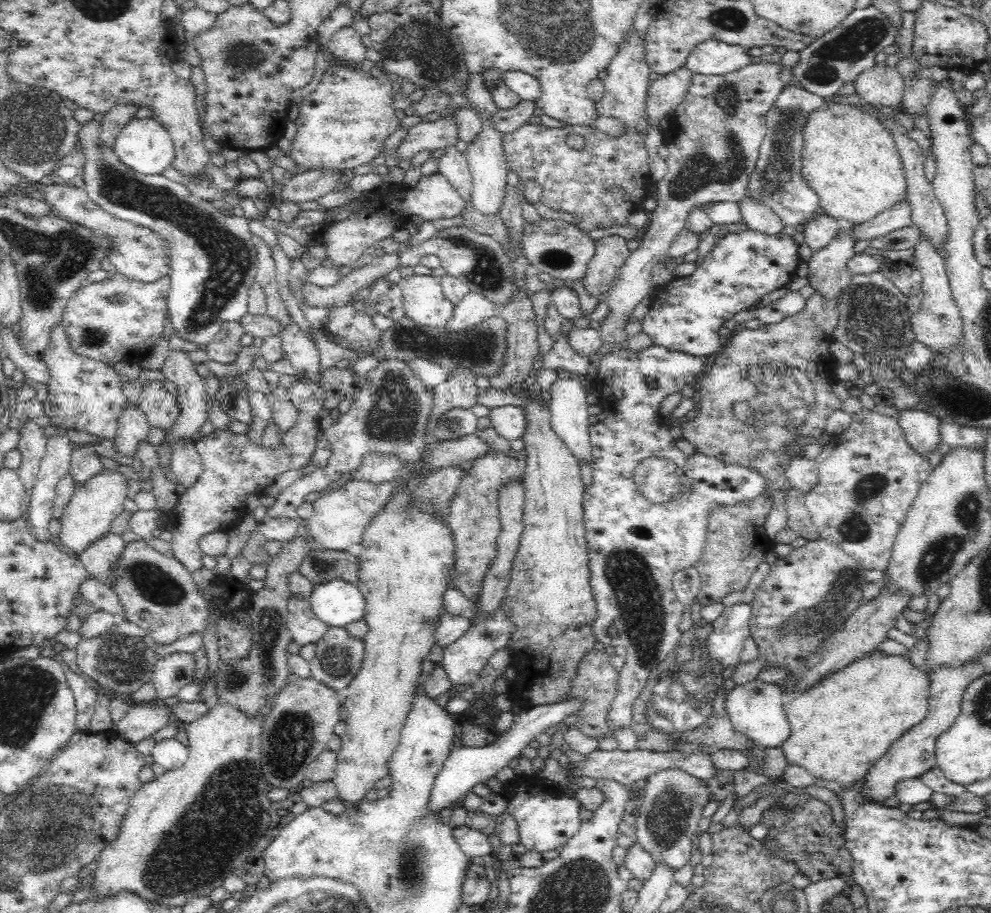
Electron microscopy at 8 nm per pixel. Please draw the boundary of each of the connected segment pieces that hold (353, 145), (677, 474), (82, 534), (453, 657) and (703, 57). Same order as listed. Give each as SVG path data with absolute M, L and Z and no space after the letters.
M332 64L323 73L320 84L314 92L306 95L299 103L299 115L295 119L297 133L290 145L290 157L296 165L306 167L326 166L331 169L354 169L372 162L384 150L386 138L398 130L400 118L396 117L392 81L386 76L368 76L358 68Z
M658 456L643 458L634 469L633 479L642 496L653 503L670 502L680 490L691 486L682 468Z
M103 468L98 476L90 478L88 482L76 488L72 499L59 518L58 540L64 548L72 550L79 556L92 542L100 540L104 534L111 531L112 520L118 518L118 514L124 510L125 500L130 497L128 496L130 486L127 480L120 472Z
M500 606L484 622L478 620L474 624L469 624L468 630L466 630L465 634L462 634L462 637L458 638L456 642L452 642L452 645L444 647L441 665L448 675L450 683L456 687L458 685L468 685L476 682L480 670L489 663L488 659L492 654L501 648L505 648L513 630L513 624L511 624L510 620L507 620L505 612L503 612L503 606Z
M706 39L695 44L685 67L693 74L722 76L750 64L749 56L743 46Z

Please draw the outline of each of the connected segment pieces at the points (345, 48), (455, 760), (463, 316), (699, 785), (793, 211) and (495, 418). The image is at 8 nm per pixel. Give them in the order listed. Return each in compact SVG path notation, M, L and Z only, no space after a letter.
M351 25L339 29L327 43L329 56L342 62L362 64L371 54L360 38L361 35Z
M566 700L554 703L552 705L541 705L526 710L526 713L520 712L515 718L514 724L502 736L498 736L494 744L482 748L456 748L450 752L449 758L445 761L442 771L437 775L433 782L432 791L430 792L430 805L428 809L439 813L446 807L458 805L467 792L475 787L475 784L486 781L488 778L495 777L497 772L512 759L518 758L521 750L530 745L536 736L545 733L545 729L558 723L562 723L564 718L575 715L582 709L581 700Z
M470 291L458 304L455 304L452 318L444 326L444 331L458 332L484 322L487 318L496 316L497 306L484 296Z
M678 769L648 777L637 821L637 842L656 864L665 864L674 873L690 860L692 837L697 834L703 808L710 801L705 788L703 779L690 777Z
M796 83L786 84L766 114L767 130L758 150L754 172L748 178L746 195L771 208L784 226L800 229L821 212L818 195L807 185L799 170L805 120L814 109L821 109L822 106L826 106L826 99Z
M502 406L490 409L488 415L492 421L494 431L506 440L522 438L526 430L526 415L524 409L519 406Z

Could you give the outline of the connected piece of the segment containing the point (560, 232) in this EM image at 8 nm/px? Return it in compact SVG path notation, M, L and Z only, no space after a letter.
M541 218L539 226L525 222L521 248L532 271L549 275L551 281L560 285L566 280L572 282L582 280L586 276L586 270L588 270L587 264L595 254L595 242L578 226L562 220L544 218Z

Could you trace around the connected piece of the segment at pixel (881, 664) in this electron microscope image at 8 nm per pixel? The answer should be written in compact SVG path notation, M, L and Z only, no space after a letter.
M874 650L870 656L862 656L846 668L826 676L816 687L785 705L791 734L780 747L784 757L790 765L806 770L814 778L852 785L865 778L874 764L888 753L894 741L924 721L929 712L929 685L928 675L914 667L909 657L885 655Z

